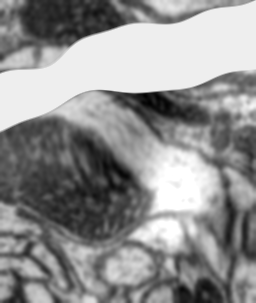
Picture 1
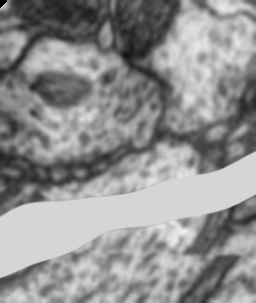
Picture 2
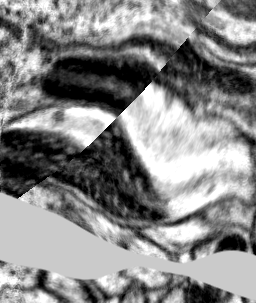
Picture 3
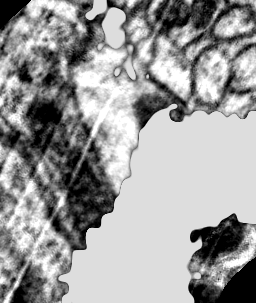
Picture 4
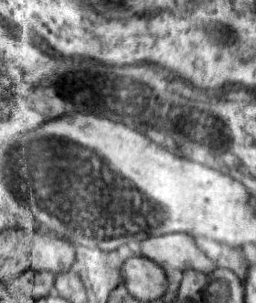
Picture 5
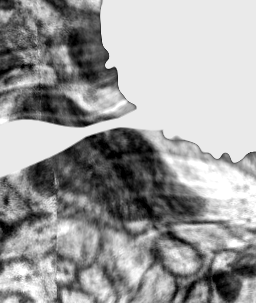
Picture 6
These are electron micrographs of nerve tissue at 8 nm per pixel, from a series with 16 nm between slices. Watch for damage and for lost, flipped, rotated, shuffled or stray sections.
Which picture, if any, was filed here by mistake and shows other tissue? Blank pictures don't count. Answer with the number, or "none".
2

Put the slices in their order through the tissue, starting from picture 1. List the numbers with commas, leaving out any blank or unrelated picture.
1, 3, 4, 5, 6

